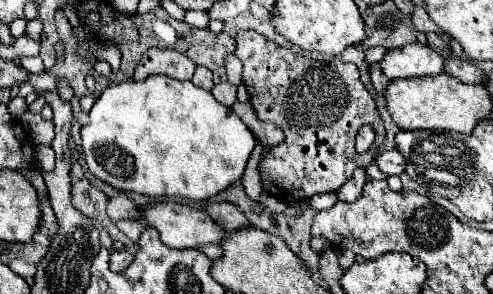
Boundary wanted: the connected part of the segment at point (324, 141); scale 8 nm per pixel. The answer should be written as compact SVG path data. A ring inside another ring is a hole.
M241 30L235 40L235 56L243 62L243 84L257 116L287 130L285 142L275 146L259 164L265 192L283 202L307 200L319 192L337 192L357 166L367 168L371 164L385 142L385 126L355 64L327 64L303 58L255 30ZM295 116L311 116L311 126ZM363 124L375 128L377 140L365 156L359 156L355 152L355 136Z

